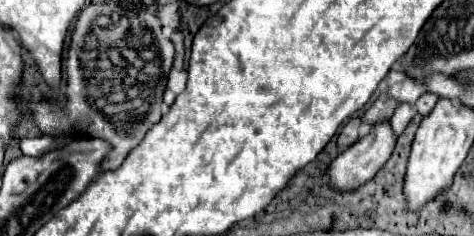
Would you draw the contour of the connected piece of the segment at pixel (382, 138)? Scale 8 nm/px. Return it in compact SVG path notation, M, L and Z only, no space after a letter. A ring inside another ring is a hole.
M378 123L374 125L374 129L362 137L360 141L356 141L352 147L348 147L346 151L342 151L330 165L326 171L326 185L334 191L346 191L346 189L358 189L358 185L364 185L366 181L370 181L378 169L388 161L392 149L396 145L396 137L390 129L390 123Z

